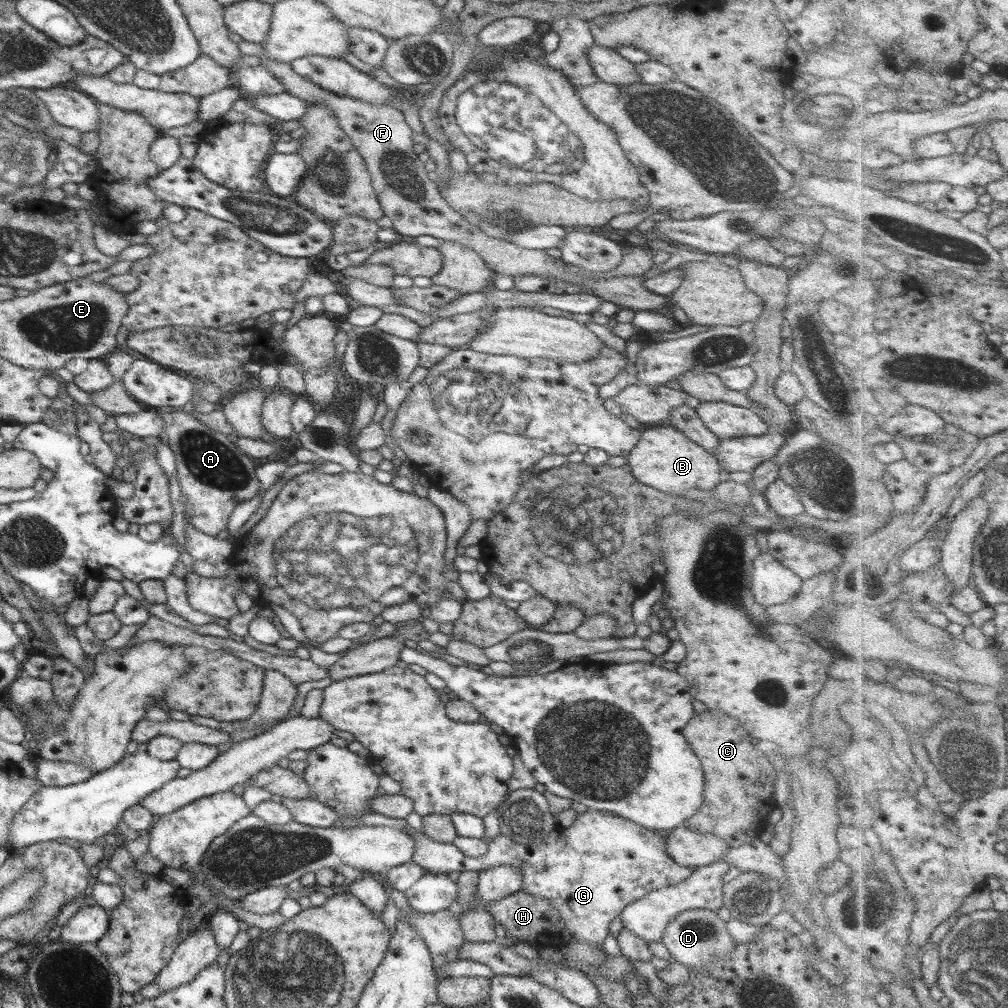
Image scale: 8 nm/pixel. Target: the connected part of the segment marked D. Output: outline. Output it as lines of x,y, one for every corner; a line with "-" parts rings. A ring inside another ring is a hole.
684,910
667,922
660,942
678,963
691,969
701,968
715,959
728,957
730,950
736,945
729,937
725,926
725,922
719,920
717,912
712,910

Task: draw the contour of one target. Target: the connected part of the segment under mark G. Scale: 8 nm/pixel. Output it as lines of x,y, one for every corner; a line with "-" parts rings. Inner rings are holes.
586,811
578,814
571,826
568,828
556,827
541,843
515,843
511,838
499,834
493,839
484,840
487,845
487,853
483,854
483,857
479,856
479,858
470,858
461,854
452,843
439,843
430,840
423,833
411,829
404,819
395,820
369,812
369,814
363,814
359,818
359,825
395,827
395,829
407,833
415,843
415,850
411,854
410,862
415,863
417,867
429,874
480,873
495,866
513,866
521,873
521,891
548,900
550,905
556,908
560,921
567,929
567,936
596,947
601,947
608,934
609,922
615,916
619,916
624,906
639,900
644,894
652,890
679,884
683,879
691,876
694,870
693,867
678,866
667,856
664,840
659,834
616,815
599,811

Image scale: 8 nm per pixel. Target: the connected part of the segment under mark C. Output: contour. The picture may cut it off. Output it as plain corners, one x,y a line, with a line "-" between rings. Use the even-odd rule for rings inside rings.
706,708
694,714
682,728
682,733
705,772
703,804
695,816
687,818
683,827
699,834
711,834
730,848
758,838
776,804
773,798
775,774
771,758
755,750
755,742
741,728
740,722
719,709

